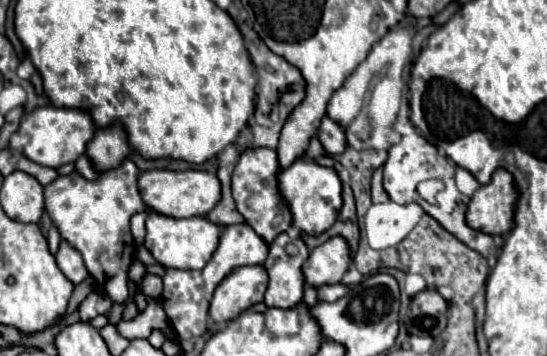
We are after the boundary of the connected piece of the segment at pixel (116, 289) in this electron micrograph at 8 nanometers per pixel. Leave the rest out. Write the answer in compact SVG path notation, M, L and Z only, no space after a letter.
M126 159L122 167L114 171L100 173L98 179L88 181L80 173L70 173L54 179L44 187L46 211L52 217L52 223L58 227L62 239L66 239L72 247L76 247L84 263L102 291L116 303L124 303L128 299L128 267L134 261L136 243L130 233L130 217L134 213L150 213L152 209L142 201L138 191L138 175L140 169L134 161Z

